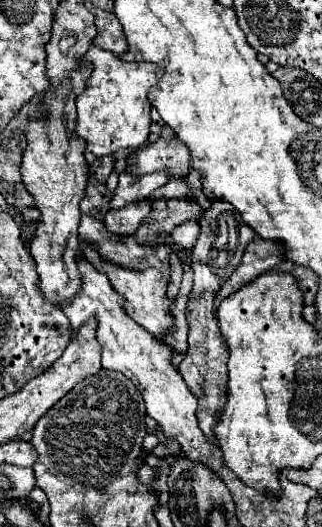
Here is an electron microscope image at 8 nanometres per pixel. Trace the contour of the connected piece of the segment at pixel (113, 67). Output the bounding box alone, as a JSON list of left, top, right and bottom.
[76,46,162,158]

